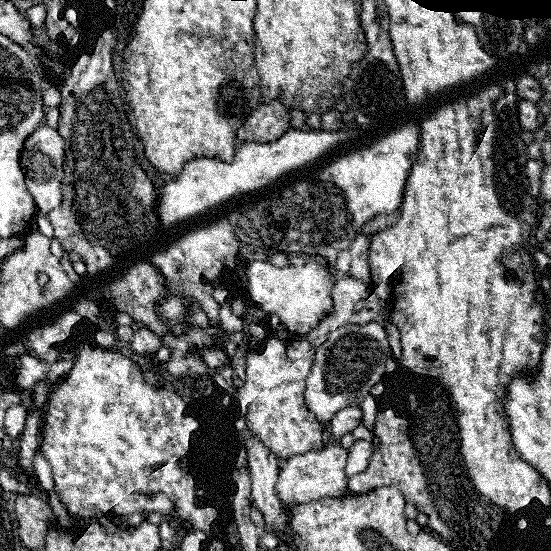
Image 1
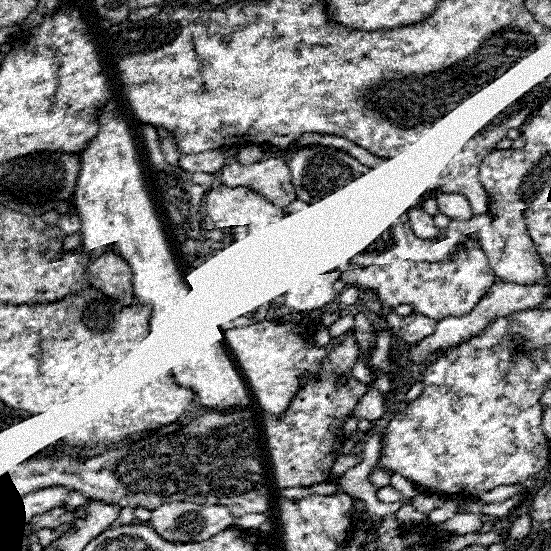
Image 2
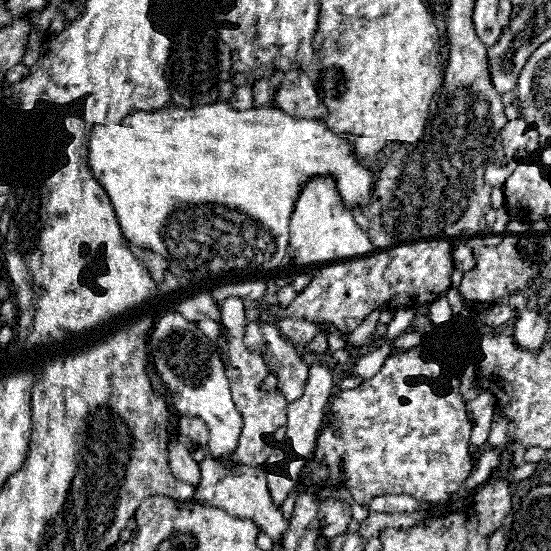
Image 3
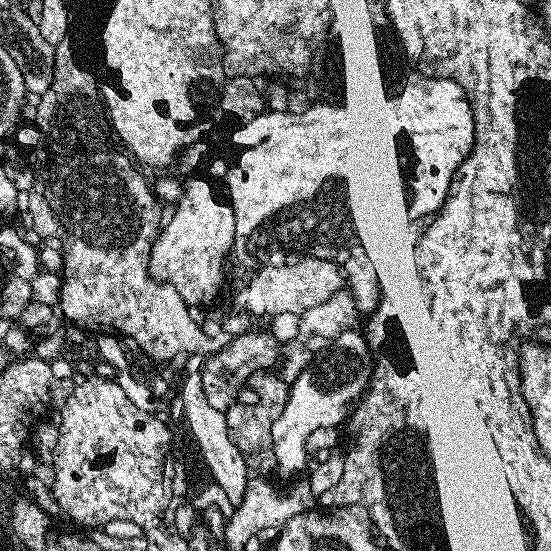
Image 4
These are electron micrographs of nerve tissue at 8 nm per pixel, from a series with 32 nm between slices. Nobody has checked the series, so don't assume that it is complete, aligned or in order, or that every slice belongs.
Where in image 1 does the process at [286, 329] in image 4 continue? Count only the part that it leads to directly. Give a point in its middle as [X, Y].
[278, 416]

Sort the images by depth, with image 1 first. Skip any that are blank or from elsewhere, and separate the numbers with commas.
1, 2, 3, 4

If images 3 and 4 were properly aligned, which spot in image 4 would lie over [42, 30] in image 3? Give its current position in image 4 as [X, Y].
[542, 4]

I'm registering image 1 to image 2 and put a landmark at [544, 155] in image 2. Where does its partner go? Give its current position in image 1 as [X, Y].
[398, 550]

